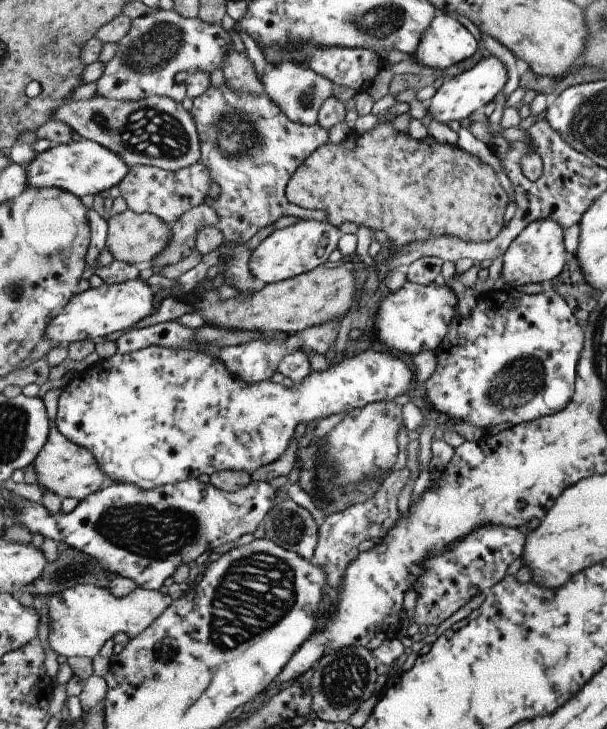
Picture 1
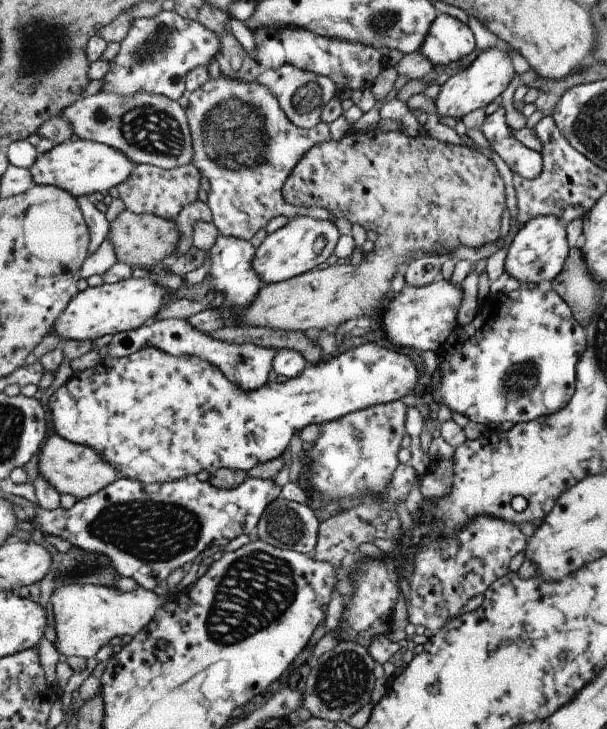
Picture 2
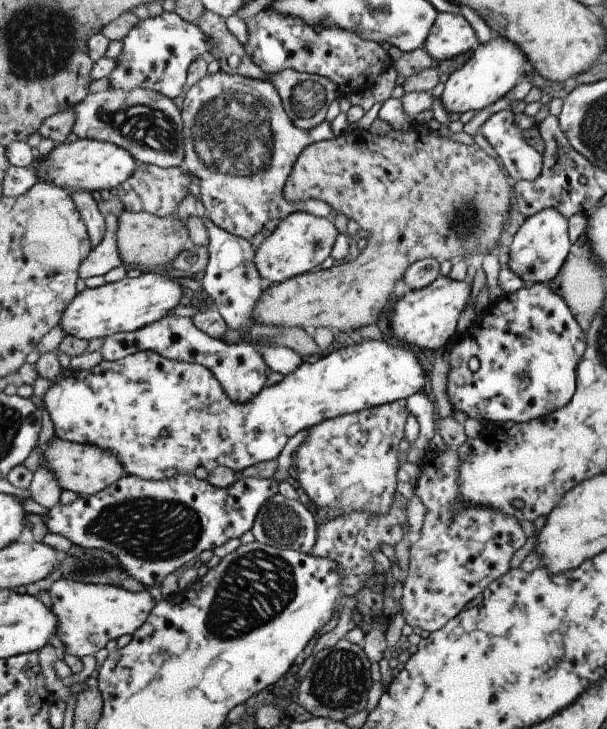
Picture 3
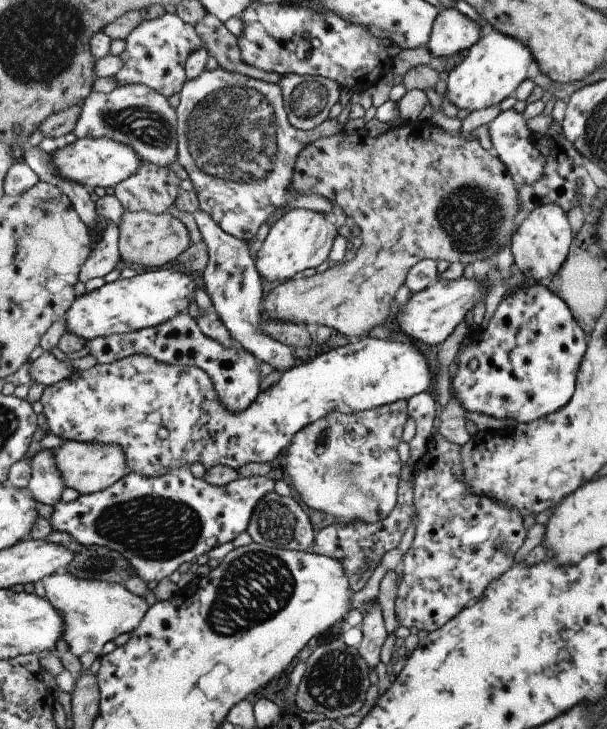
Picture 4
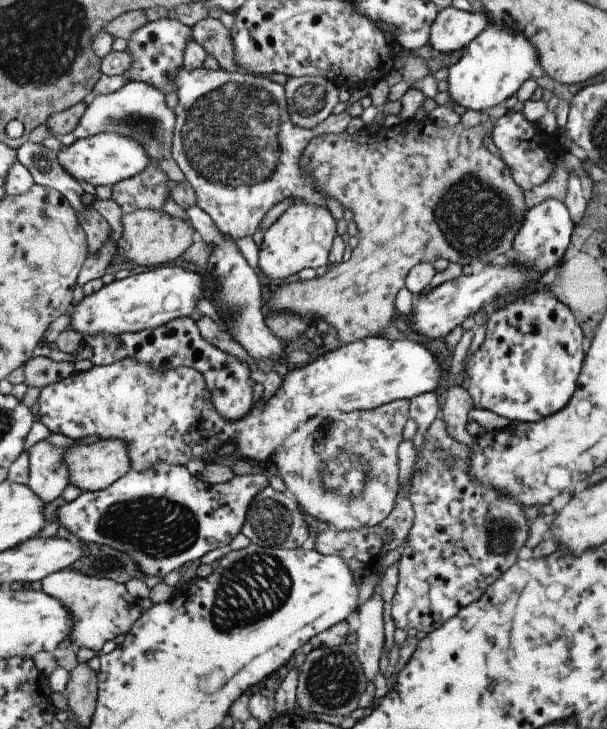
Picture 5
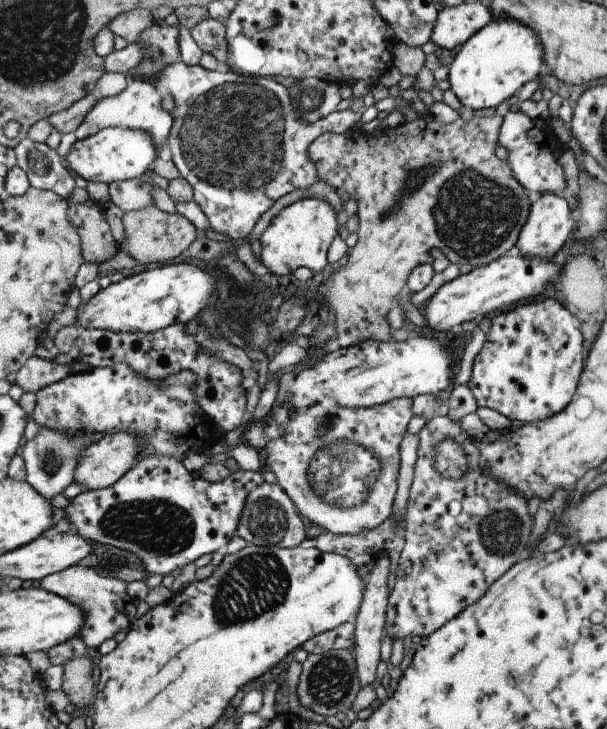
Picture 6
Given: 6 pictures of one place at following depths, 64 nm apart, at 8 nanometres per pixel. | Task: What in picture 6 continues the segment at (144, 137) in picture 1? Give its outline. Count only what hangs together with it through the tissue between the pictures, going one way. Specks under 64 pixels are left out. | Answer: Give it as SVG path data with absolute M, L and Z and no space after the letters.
M129 78L127 87L123 92L116 96L108 98L99 98L92 106L92 110L86 114L86 118L82 120L82 124L78 126L74 136L77 140L84 140L99 130L105 128L128 128L128 130L142 130L148 132L152 138L152 144L159 153L165 144L168 144L168 136L172 128L174 118L168 110L162 108L163 92L161 89L154 88L152 84L146 81Z

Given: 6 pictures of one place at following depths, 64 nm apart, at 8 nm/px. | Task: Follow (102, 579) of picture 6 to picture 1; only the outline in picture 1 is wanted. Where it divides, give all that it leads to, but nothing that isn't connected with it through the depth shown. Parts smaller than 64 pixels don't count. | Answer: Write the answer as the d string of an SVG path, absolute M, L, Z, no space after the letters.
M91 584L74 585L72 588L60 592L60 594L54 594L48 601L48 616L51 625L48 643L50 648L60 656L84 656L93 659L100 652L100 648L106 644L106 640L110 640L112 636L122 632L130 637L135 637L137 634L144 632L170 606L171 602L170 595L162 594L160 590L143 589L138 586L132 594L124 596L124 598L116 598L108 592L108 587L100 588Z

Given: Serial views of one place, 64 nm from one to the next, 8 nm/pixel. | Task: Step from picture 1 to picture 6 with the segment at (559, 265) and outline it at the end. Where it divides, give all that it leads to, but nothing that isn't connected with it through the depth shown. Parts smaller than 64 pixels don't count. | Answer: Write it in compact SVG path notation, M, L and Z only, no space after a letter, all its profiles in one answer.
M542 191L531 203L526 224L520 231L516 246L522 256L552 260L568 243L570 235L575 230L575 225L572 209L561 194Z

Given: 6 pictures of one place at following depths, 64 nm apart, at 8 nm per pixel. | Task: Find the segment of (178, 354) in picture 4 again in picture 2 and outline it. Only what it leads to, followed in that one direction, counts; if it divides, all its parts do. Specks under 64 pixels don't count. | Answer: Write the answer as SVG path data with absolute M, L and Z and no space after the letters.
M186 319L158 320L149 326L142 325L137 329L116 333L107 346L109 356L114 358L126 357L147 347L158 348L170 356L198 356L214 364L226 376L228 382L236 384L246 392L252 392L267 383L270 371L273 369L272 360L278 352L276 348L266 348L258 344L226 344L214 340L206 336L206 333L196 330L190 322L186 322Z

